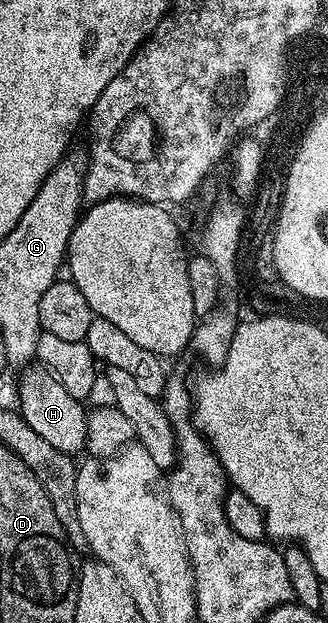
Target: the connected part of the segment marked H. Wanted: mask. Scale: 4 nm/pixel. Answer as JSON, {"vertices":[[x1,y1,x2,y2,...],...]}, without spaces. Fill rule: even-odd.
{"vertices":[[44,366,33,367,26,367,22,371,26,372,21,376,19,392,20,405,18,407,21,416,31,430,35,430,44,441,55,446,56,450,70,454,84,453,88,424,86,405,80,400,71,398,71,394,67,394,67,390,63,390,59,378,52,376]]}

